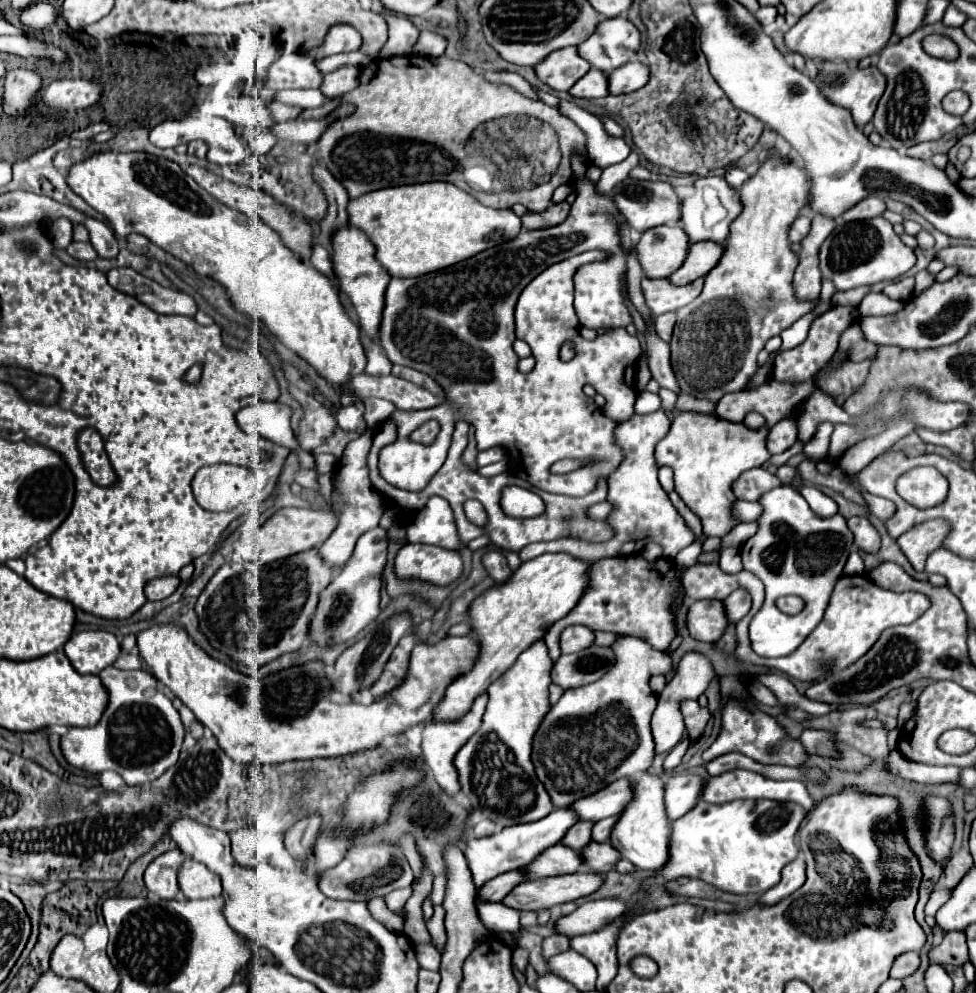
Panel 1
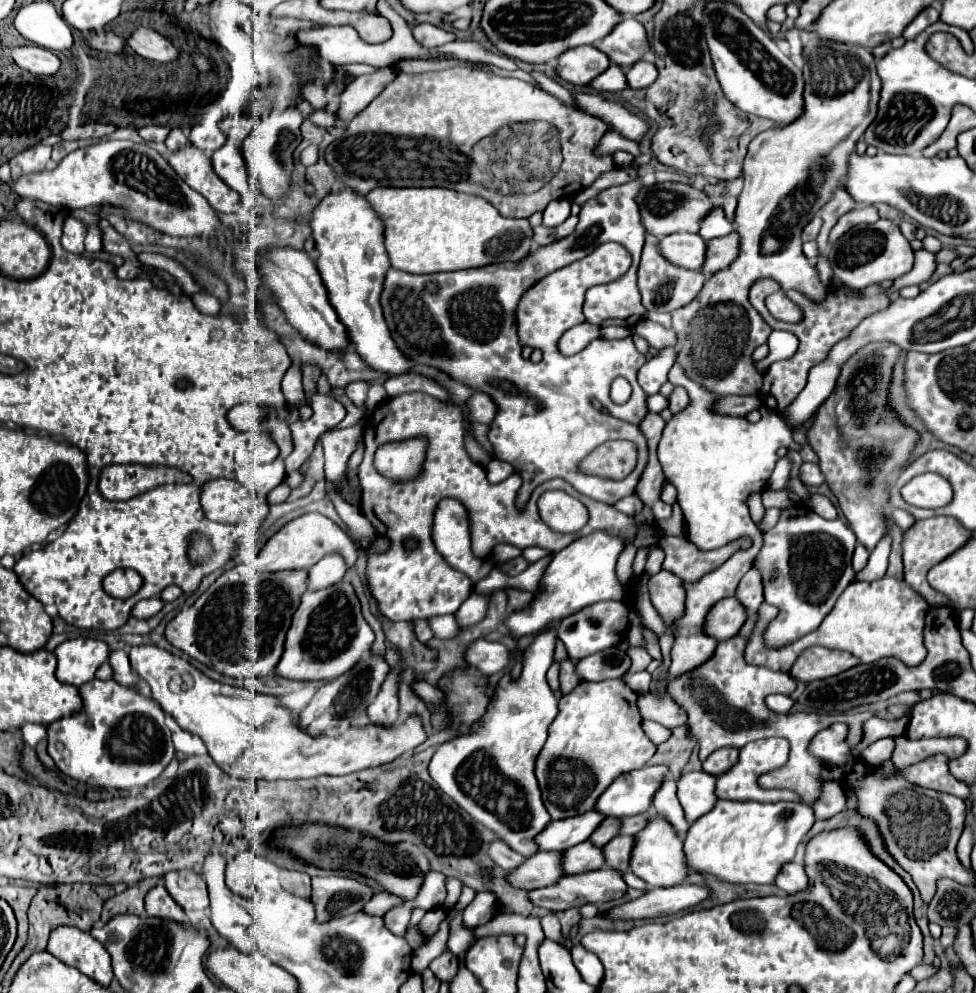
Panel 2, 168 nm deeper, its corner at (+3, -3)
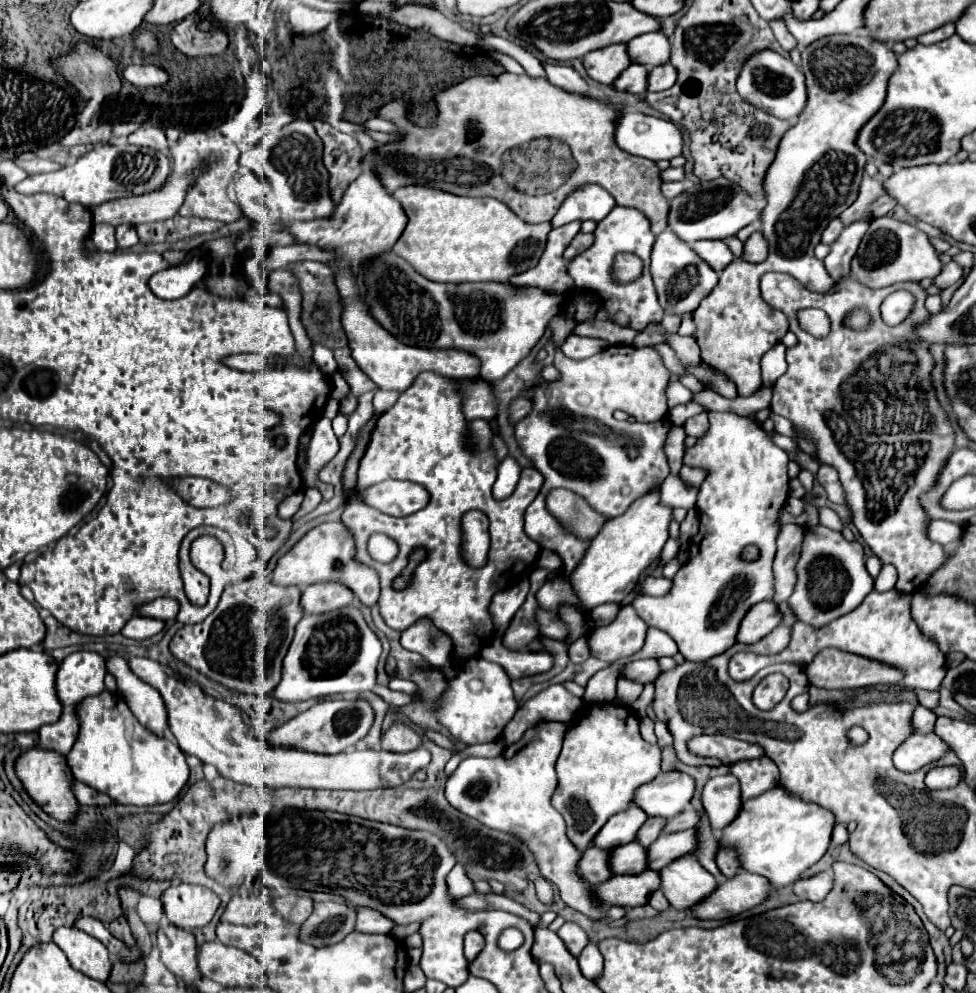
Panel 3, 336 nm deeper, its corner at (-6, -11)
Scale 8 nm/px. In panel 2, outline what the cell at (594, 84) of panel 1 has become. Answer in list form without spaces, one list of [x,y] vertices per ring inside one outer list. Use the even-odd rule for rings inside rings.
[[[610,64],[600,76],[596,76],[590,84],[588,84],[592,90],[600,92],[600,94],[606,94],[606,92],[622,92],[626,88],[626,76],[622,72],[620,66],[616,64]]]

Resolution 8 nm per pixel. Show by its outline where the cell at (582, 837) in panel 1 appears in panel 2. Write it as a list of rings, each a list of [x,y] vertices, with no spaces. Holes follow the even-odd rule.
[[[604,818],[600,822],[600,826],[590,834],[590,842],[592,844],[598,844],[598,846],[604,846],[608,840],[612,840],[616,836],[616,828],[620,826],[620,820],[618,818]]]

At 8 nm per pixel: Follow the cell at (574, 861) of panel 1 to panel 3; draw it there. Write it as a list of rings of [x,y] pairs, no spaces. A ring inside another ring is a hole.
[[[639,842],[619,846],[611,852],[611,870],[615,874],[639,874],[647,868],[647,852]]]

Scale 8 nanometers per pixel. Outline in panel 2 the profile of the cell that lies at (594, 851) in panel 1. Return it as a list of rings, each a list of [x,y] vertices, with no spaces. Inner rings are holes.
[[[616,836],[612,838],[602,850],[606,852],[606,864],[618,872],[628,872],[630,862],[630,850],[632,850],[634,838],[632,836]]]

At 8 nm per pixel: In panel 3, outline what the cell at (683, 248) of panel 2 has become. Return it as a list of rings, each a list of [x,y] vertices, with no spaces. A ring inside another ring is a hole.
[[[701,240],[693,244],[693,250],[707,262],[715,272],[721,272],[733,262],[733,252],[725,240]]]

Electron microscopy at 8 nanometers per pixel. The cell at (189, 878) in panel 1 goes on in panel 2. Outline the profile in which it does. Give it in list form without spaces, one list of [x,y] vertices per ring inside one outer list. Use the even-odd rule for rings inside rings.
[[[174,870],[164,876],[170,896],[188,912],[208,908],[208,888],[194,870]]]

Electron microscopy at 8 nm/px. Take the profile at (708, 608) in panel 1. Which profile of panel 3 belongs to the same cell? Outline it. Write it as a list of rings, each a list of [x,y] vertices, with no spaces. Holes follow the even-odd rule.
[[[769,600],[761,602],[761,604],[755,604],[741,622],[737,642],[743,642],[743,644],[759,642],[775,626],[779,626],[781,620],[783,620],[783,614],[779,612],[777,604],[771,604]]]

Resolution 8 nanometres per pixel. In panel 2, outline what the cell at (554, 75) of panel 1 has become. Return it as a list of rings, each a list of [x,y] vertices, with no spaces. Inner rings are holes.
[[[578,46],[558,56],[556,72],[564,82],[572,86],[580,86],[580,84],[588,84],[592,78],[602,74],[608,68],[608,64],[610,60],[594,46]]]

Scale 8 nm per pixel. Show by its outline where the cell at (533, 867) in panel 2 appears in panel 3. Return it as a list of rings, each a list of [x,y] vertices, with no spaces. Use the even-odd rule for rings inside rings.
[[[587,848],[579,860],[579,872],[589,884],[603,884],[613,876],[609,864],[611,850],[601,848]]]

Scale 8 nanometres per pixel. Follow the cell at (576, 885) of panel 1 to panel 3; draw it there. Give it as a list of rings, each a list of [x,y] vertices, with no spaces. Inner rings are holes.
[[[645,870],[635,876],[613,876],[595,888],[595,896],[603,904],[617,904],[625,908],[643,906],[649,902],[649,894],[659,888],[659,872]]]

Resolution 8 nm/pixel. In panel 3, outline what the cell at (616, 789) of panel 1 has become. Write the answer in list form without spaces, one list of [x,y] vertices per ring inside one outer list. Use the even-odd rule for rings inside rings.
[[[663,772],[653,782],[641,786],[635,794],[635,804],[649,816],[673,818],[691,802],[695,780],[685,772]]]

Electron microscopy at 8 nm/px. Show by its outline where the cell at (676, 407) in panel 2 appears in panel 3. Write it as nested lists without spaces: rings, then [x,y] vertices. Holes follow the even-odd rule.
[[[703,412],[703,414],[697,414],[697,416],[689,418],[689,420],[683,424],[683,428],[685,428],[685,434],[687,434],[687,436],[699,438],[699,436],[703,436],[703,434],[707,432],[707,424],[709,424],[707,412]]]

